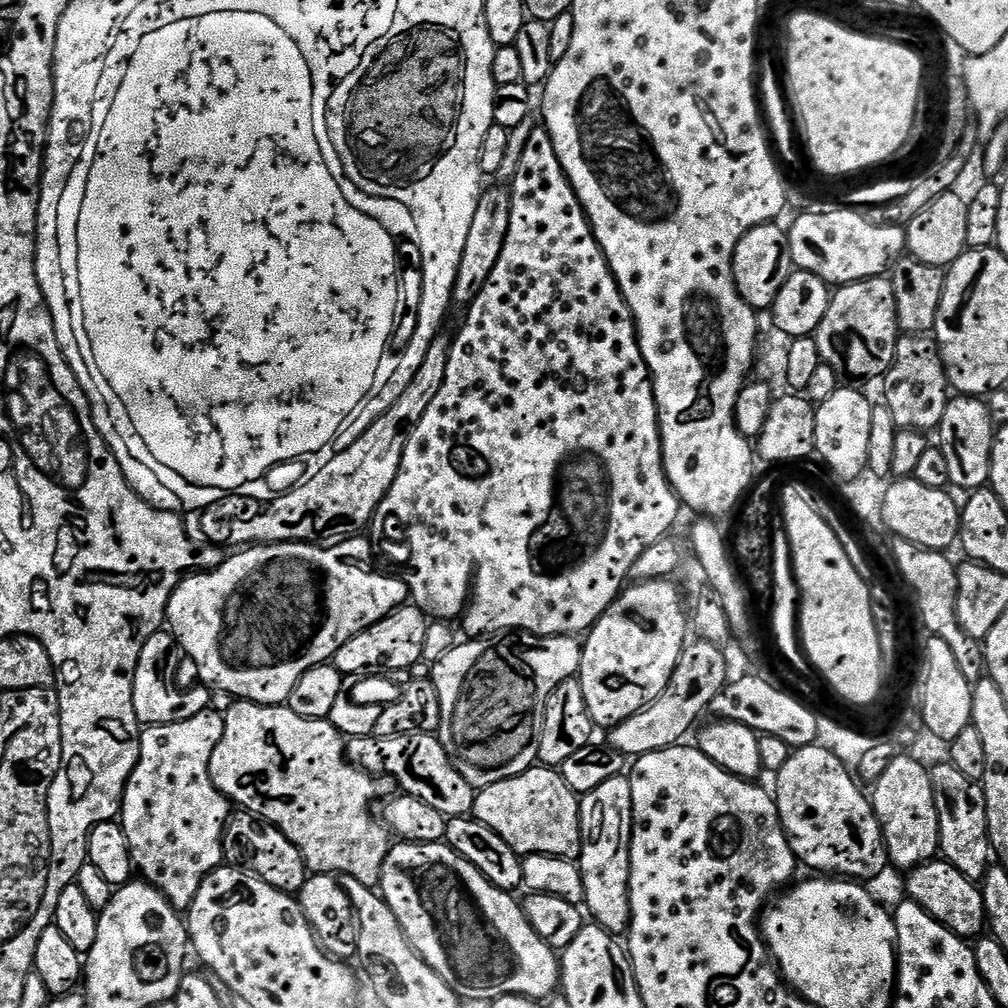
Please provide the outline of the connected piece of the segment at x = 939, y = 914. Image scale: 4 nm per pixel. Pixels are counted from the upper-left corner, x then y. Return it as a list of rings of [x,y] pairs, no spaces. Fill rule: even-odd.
[[[937,858],[921,864],[918,868],[911,869],[907,876],[907,899],[924,905],[925,910],[942,926],[949,928],[954,935],[976,938],[985,931],[988,915],[980,893],[980,884],[966,878],[966,874],[962,874],[962,870],[958,870],[943,858]]]

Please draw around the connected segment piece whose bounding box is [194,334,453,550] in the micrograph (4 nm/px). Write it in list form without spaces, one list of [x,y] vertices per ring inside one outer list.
[[[451,335],[436,336],[406,394],[390,406],[385,416],[375,420],[354,446],[326,462],[318,474],[309,476],[297,488],[277,495],[273,499],[276,501],[264,504],[262,509],[268,514],[264,520],[257,516],[252,520],[203,520],[197,515],[195,531],[198,533],[204,528],[202,532],[208,532],[209,545],[229,544],[232,550],[266,544],[332,542],[337,538],[361,535],[365,531],[363,528],[373,523],[377,506],[387,498],[390,486],[394,486],[394,478],[398,478],[402,454],[406,454],[406,442],[412,437],[412,431],[418,422],[422,422],[426,410],[430,410],[430,402],[434,402],[438,390],[442,390],[442,382],[446,382],[446,362],[450,362],[452,342]]]

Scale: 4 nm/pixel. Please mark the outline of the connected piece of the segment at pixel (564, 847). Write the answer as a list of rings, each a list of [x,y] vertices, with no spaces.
[[[533,766],[514,778],[479,789],[471,815],[502,834],[520,857],[546,854],[576,860],[582,846],[580,796],[566,786],[564,775],[552,766]]]

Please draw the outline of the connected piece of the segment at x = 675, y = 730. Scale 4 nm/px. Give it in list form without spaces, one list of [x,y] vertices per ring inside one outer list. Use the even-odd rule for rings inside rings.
[[[696,638],[685,647],[680,655],[678,666],[672,672],[666,690],[648,708],[626,718],[626,722],[611,729],[611,747],[618,749],[626,758],[645,756],[663,748],[675,748],[692,727],[697,727],[696,719],[712,707],[714,698],[728,683],[726,676],[726,658],[721,645],[712,644]]]

